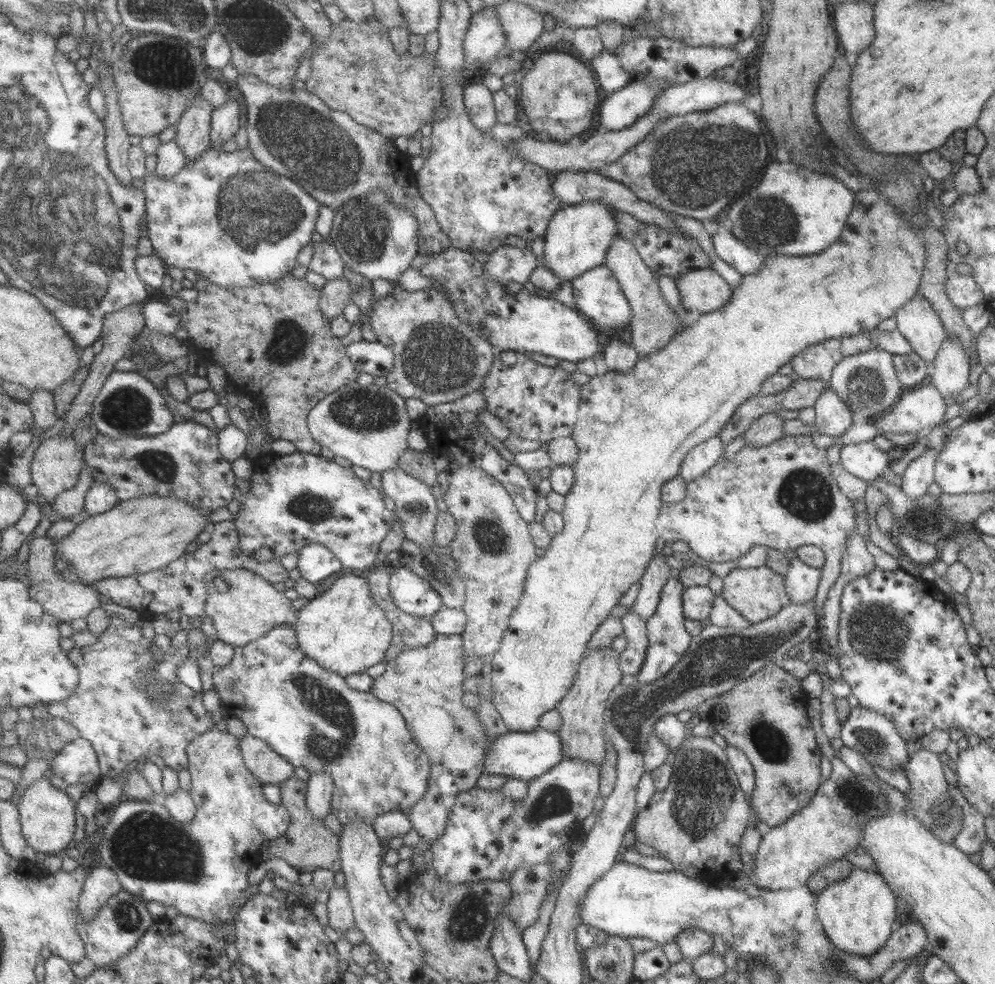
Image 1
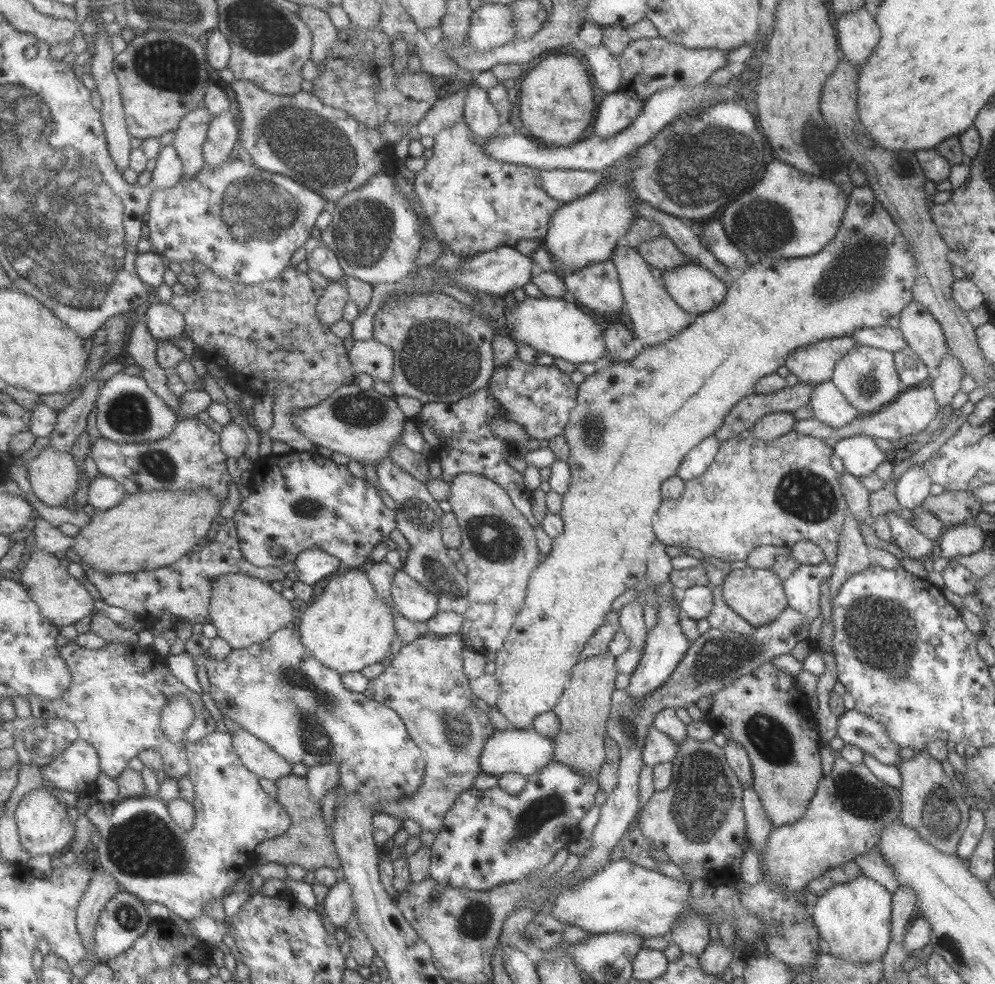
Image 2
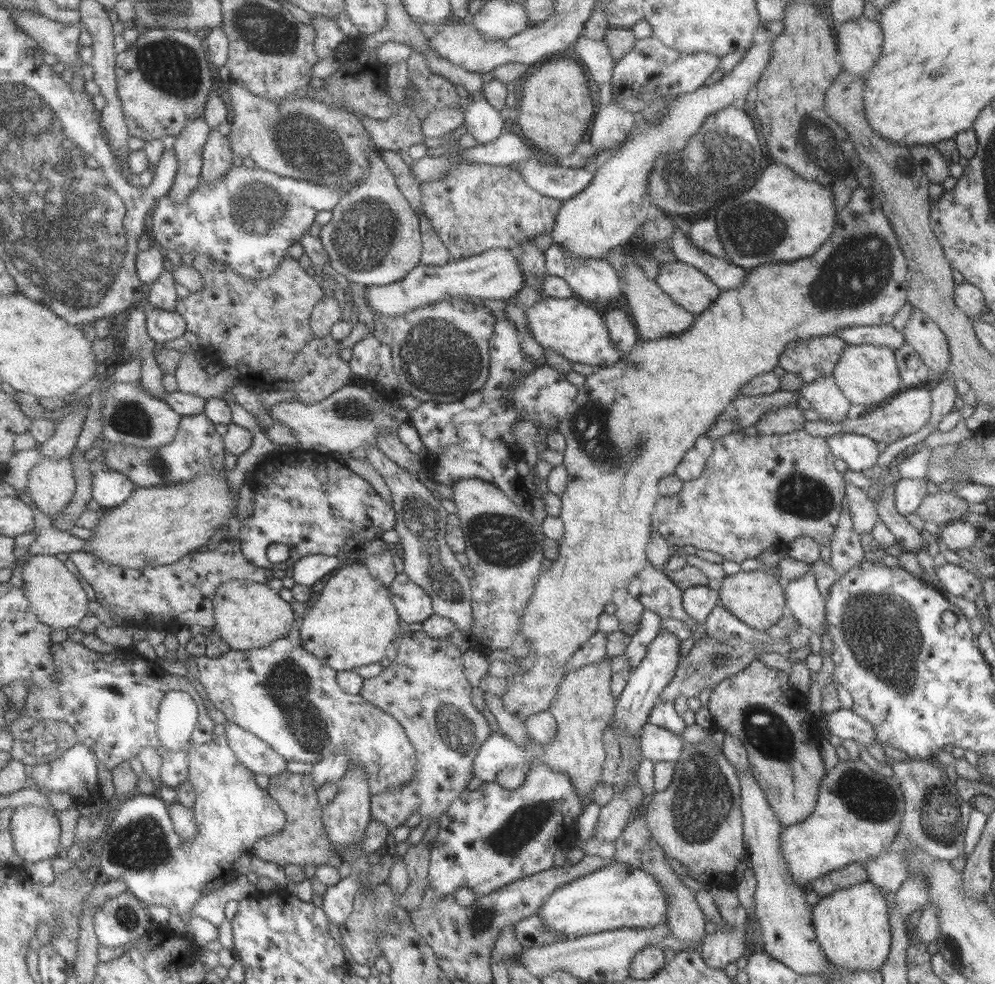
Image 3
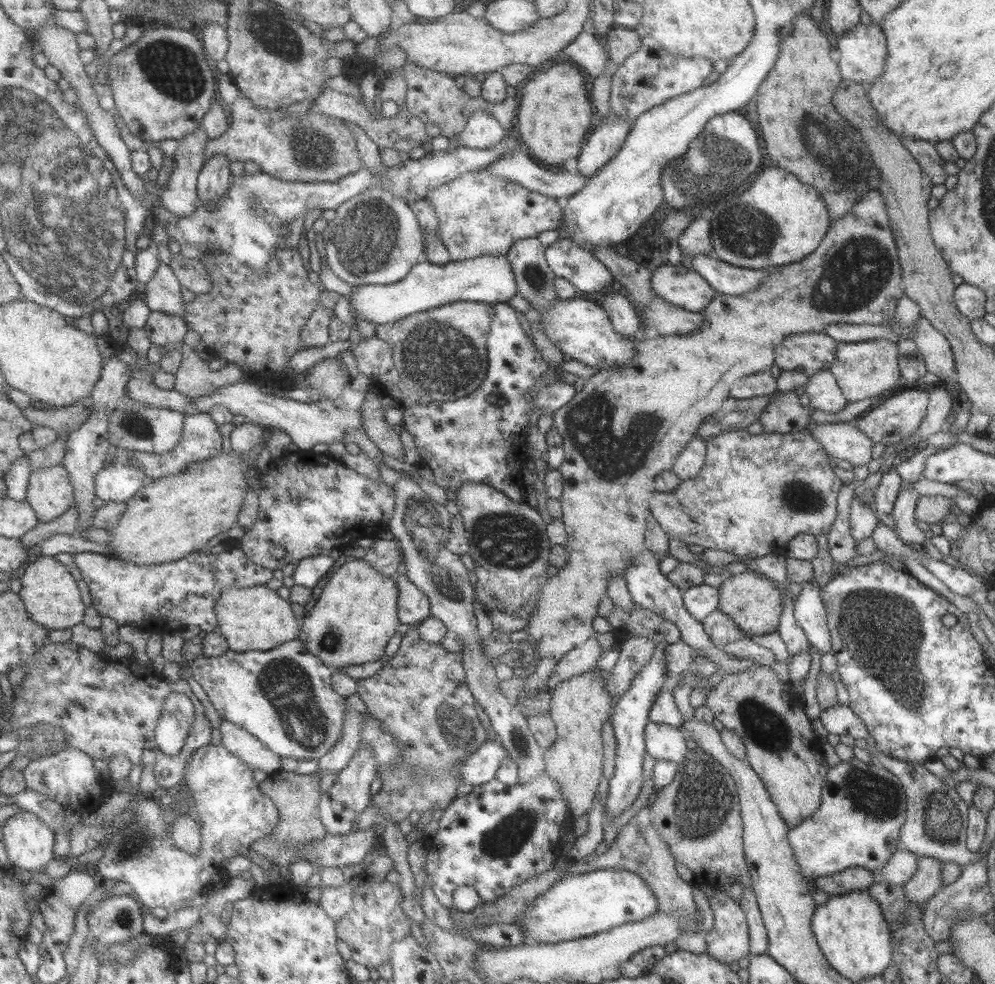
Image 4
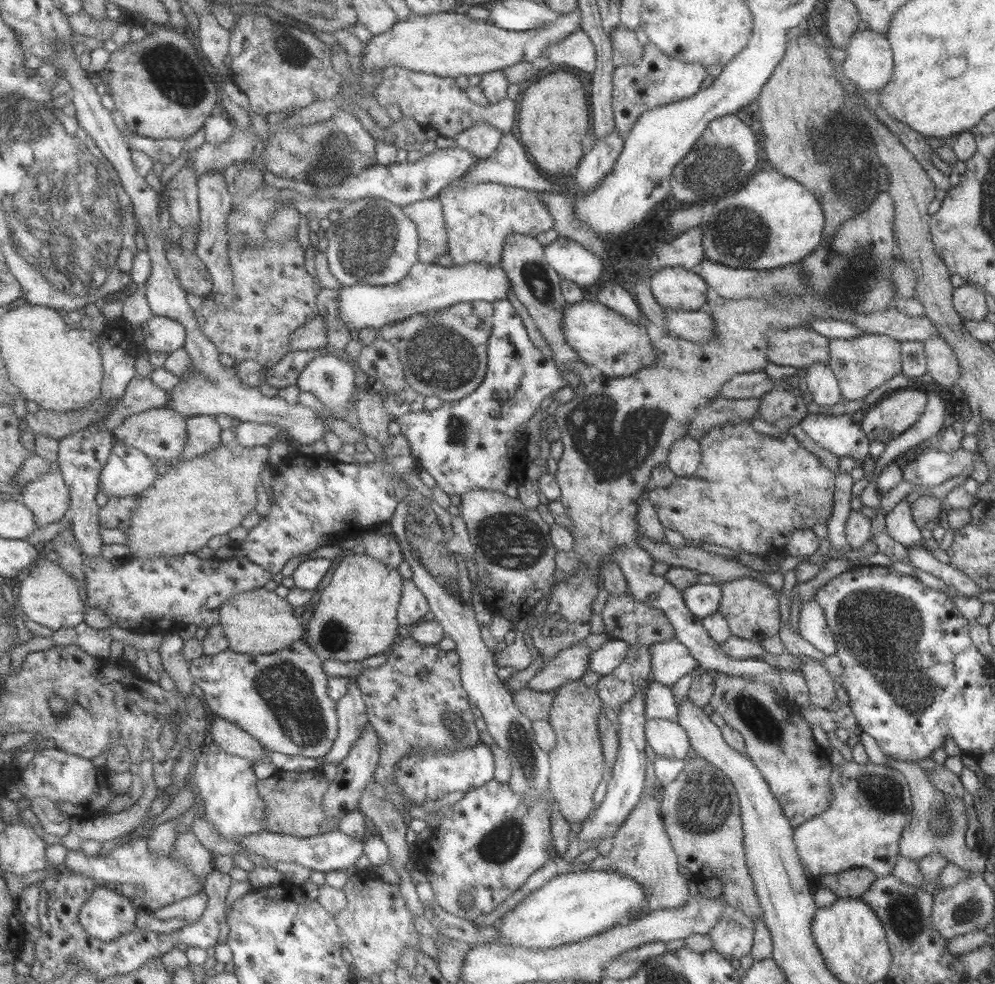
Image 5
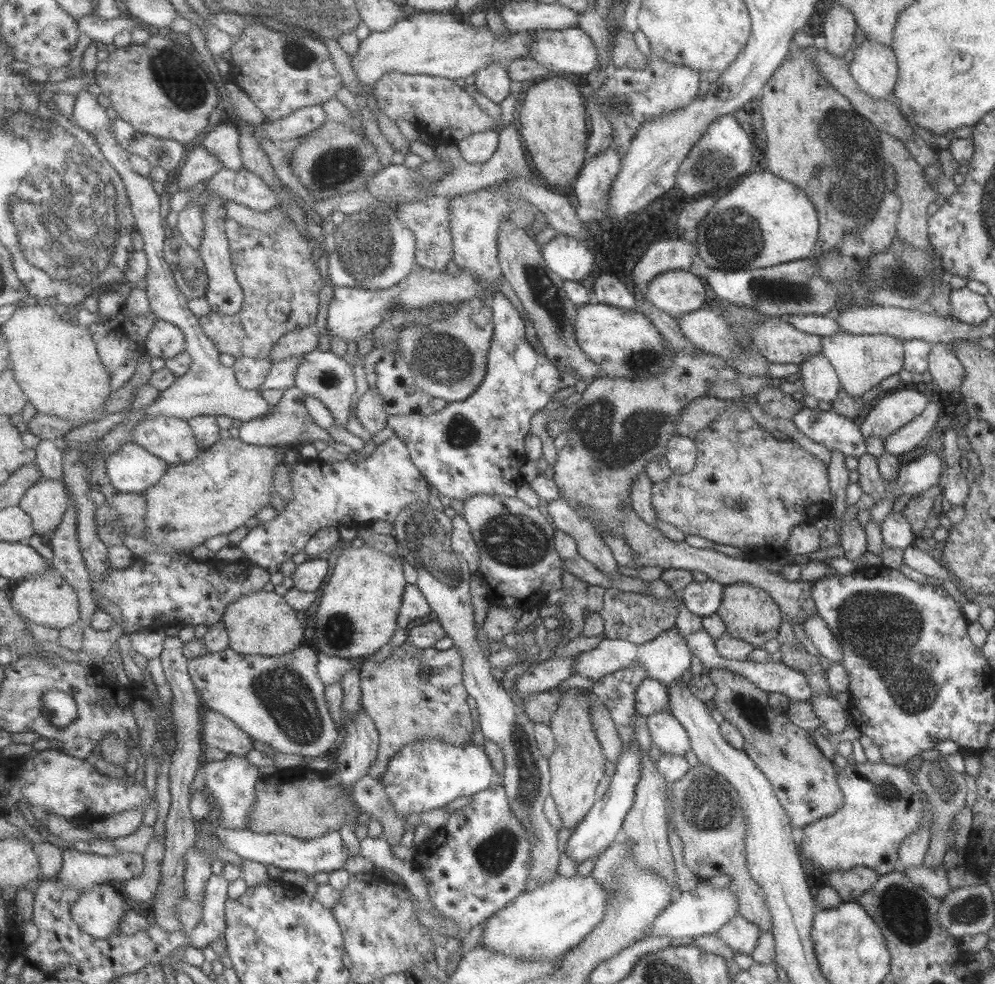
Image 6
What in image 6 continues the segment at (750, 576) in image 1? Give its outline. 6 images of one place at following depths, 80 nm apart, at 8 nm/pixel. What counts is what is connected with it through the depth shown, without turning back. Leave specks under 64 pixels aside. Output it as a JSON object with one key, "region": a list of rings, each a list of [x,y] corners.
{"region":[[[743,582],[724,585],[716,614],[725,624],[728,636],[744,641],[755,649],[763,648],[767,641],[777,637],[782,617],[777,604],[764,590]]]}

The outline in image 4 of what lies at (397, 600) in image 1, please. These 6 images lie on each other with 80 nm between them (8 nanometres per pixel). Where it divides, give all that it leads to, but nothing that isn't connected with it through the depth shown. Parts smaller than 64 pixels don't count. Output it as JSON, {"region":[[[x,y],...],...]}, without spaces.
{"region":[[[405,575],[396,577],[399,589],[400,622],[404,628],[414,627],[431,616],[431,602],[421,589]]]}

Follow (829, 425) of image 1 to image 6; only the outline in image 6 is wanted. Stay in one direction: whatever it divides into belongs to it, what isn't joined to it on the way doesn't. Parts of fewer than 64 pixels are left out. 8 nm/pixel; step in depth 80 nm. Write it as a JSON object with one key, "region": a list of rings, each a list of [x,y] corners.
{"region":[[[823,354],[808,356],[799,363],[798,373],[803,387],[801,396],[823,402],[831,402],[836,397],[840,382],[831,363]]]}

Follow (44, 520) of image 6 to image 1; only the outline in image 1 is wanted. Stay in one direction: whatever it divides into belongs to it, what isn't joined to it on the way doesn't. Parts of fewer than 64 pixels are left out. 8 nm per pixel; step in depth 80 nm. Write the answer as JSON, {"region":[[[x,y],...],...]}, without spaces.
{"region":[[[74,436],[70,438],[54,437],[41,443],[35,450],[31,461],[31,478],[44,500],[55,502],[56,498],[67,490],[71,490],[80,482],[80,474],[86,460],[85,448],[82,448]]]}

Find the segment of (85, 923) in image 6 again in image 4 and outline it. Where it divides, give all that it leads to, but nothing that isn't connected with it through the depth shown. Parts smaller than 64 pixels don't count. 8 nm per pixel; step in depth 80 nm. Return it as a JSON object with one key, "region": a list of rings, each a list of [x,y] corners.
{"region":[[[106,896],[88,914],[90,930],[103,944],[121,944],[148,931],[145,913],[136,896]]]}

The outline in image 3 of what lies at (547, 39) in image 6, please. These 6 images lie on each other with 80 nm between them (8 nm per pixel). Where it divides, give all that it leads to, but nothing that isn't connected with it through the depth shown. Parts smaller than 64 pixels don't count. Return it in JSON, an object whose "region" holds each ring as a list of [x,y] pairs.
{"region":[[[580,36],[575,45],[569,48],[568,54],[577,60],[581,60],[581,64],[589,71],[591,78],[597,85],[599,83],[610,85],[615,61],[602,40],[591,40],[590,38]]]}

